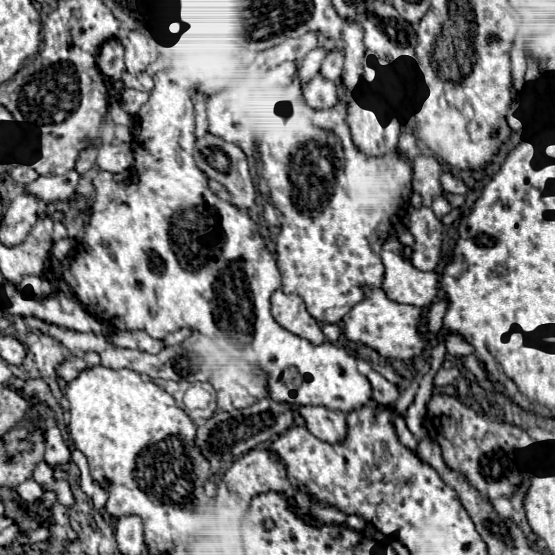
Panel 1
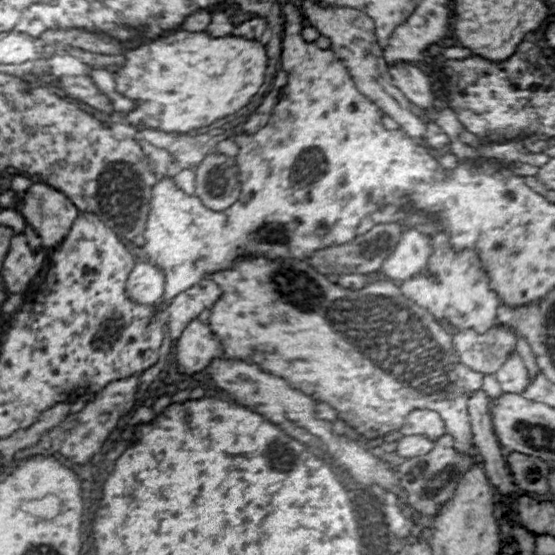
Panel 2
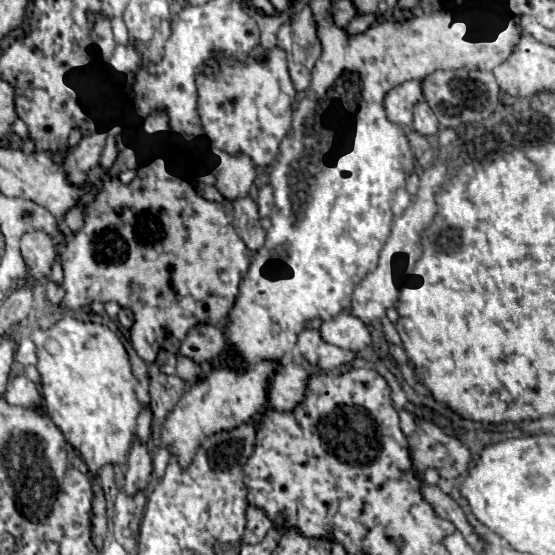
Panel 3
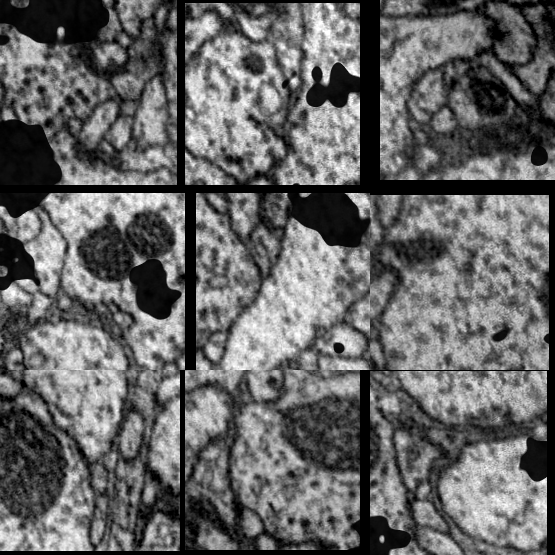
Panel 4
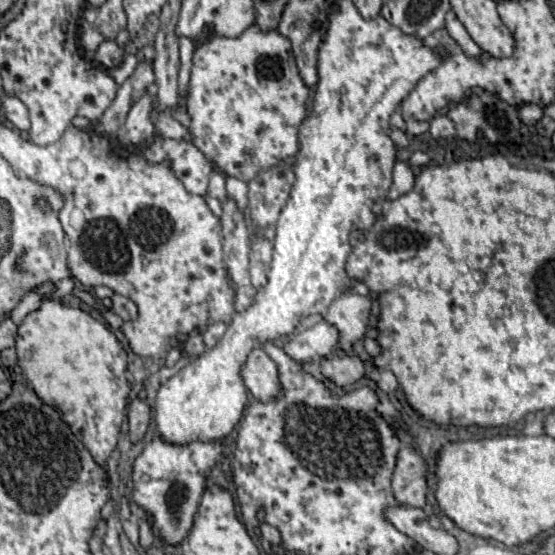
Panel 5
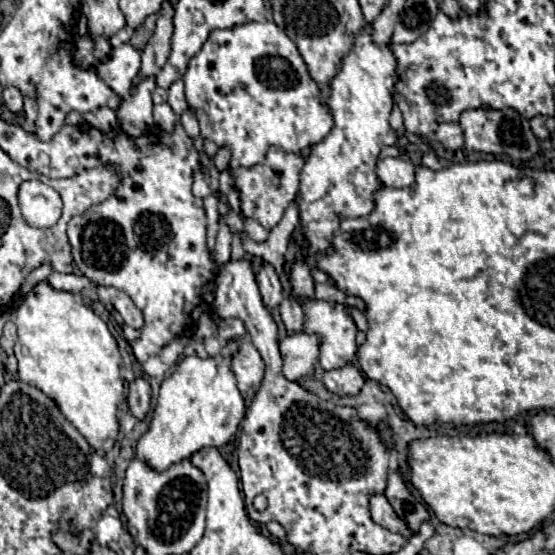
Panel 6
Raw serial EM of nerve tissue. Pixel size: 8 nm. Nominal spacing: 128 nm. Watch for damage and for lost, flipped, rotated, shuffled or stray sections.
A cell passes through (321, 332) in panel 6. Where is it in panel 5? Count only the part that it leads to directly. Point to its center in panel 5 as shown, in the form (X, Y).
(349, 313)

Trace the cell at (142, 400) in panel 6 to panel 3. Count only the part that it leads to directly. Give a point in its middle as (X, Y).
(139, 475)

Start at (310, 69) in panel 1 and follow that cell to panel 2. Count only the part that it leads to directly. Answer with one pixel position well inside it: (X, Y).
(491, 387)

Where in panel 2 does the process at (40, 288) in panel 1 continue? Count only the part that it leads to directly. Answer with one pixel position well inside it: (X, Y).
(316, 162)

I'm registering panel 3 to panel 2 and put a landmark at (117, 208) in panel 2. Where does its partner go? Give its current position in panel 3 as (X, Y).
(235, 448)

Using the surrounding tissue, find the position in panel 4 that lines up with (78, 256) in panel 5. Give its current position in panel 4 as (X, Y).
(77, 264)

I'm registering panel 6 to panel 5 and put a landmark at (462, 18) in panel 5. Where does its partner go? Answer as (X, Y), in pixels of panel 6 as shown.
(462, 18)

